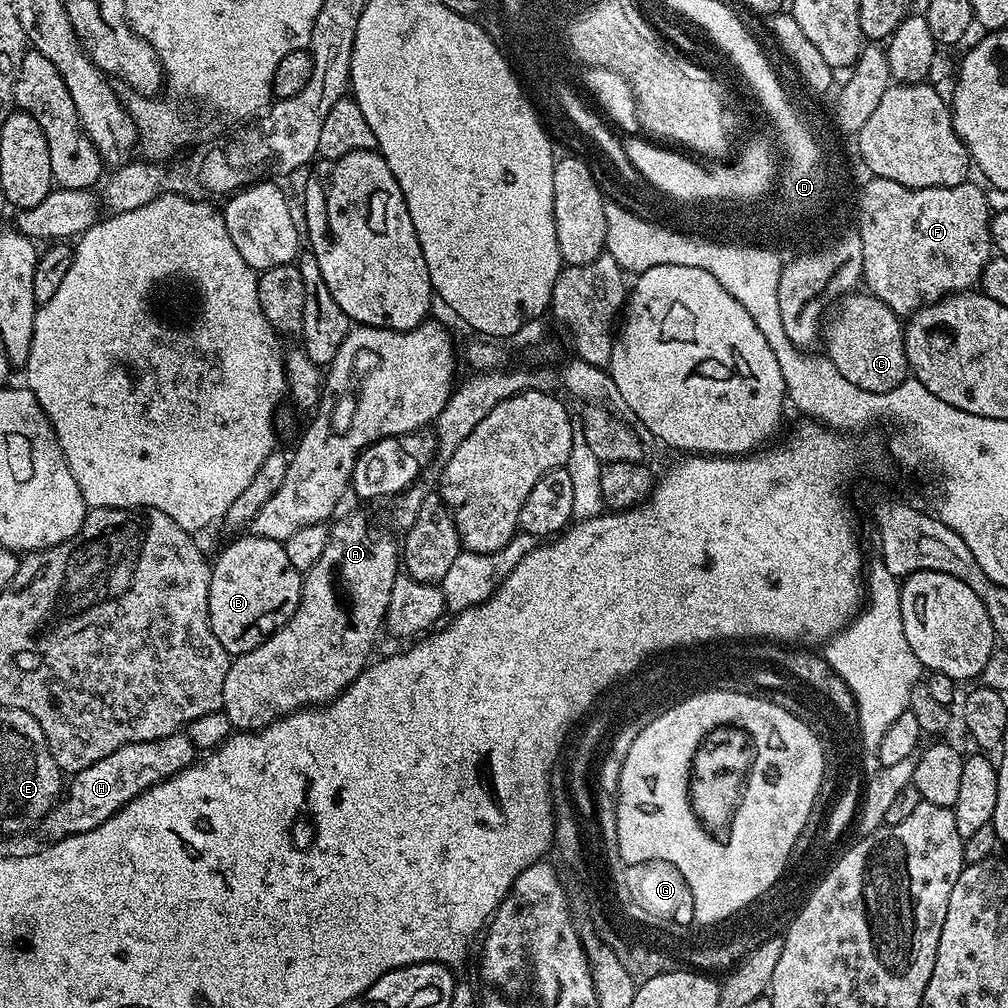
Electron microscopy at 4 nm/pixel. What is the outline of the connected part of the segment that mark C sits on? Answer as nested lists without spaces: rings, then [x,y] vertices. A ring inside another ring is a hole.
[[[856,290],[843,297],[840,309],[832,321],[822,328],[823,351],[834,362],[838,374],[846,382],[854,382],[862,390],[889,392],[903,380],[909,379],[910,369],[904,349],[904,324],[886,302],[864,290]]]

